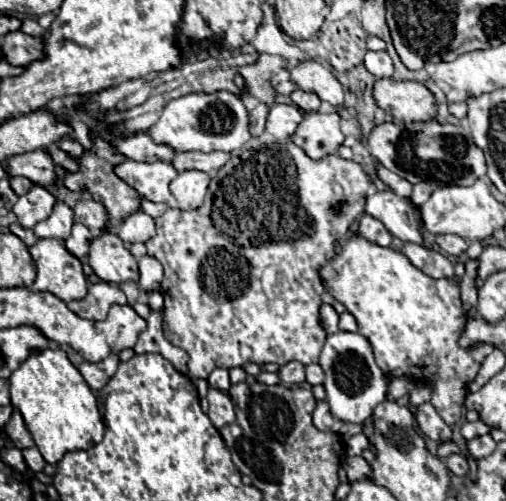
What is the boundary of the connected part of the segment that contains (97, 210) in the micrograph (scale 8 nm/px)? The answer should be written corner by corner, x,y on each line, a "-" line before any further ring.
81,197
73,207
73,215
75,215
75,223
81,223
91,231
101,231
107,221
107,213
103,205
93,201
91,197

